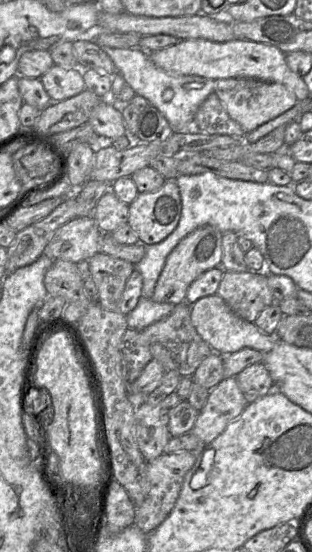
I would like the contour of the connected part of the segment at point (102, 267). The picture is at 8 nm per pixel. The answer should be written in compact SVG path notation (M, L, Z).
M98 252L88 259L91 277L98 290L98 303L108 311L116 311L127 279L135 265Z

